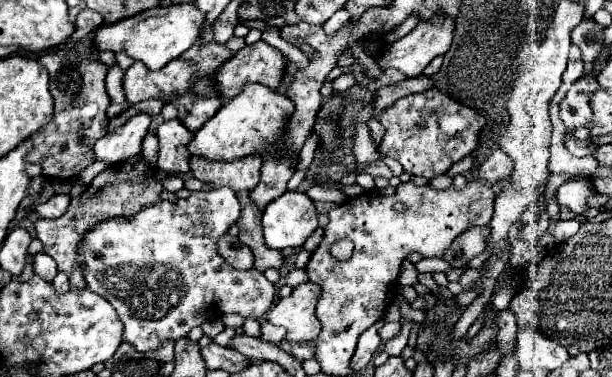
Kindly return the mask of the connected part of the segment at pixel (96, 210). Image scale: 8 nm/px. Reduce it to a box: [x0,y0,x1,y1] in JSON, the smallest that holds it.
[34,155,164,289]

